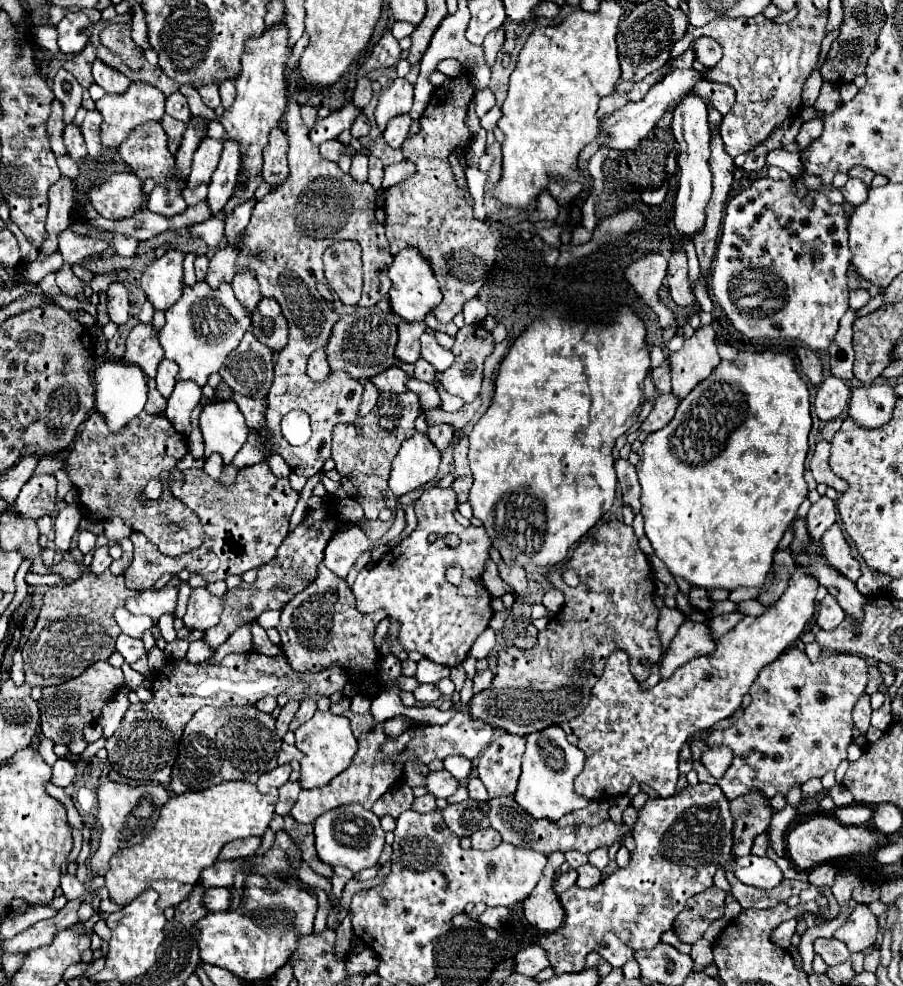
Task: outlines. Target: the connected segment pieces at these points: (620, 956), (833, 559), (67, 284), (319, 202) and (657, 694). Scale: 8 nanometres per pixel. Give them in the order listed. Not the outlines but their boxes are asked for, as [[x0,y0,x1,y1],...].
[[596,933,634,967],[822,523,862,581],[56,263,82,297],[238,99,392,477],[570,569,818,801]]

